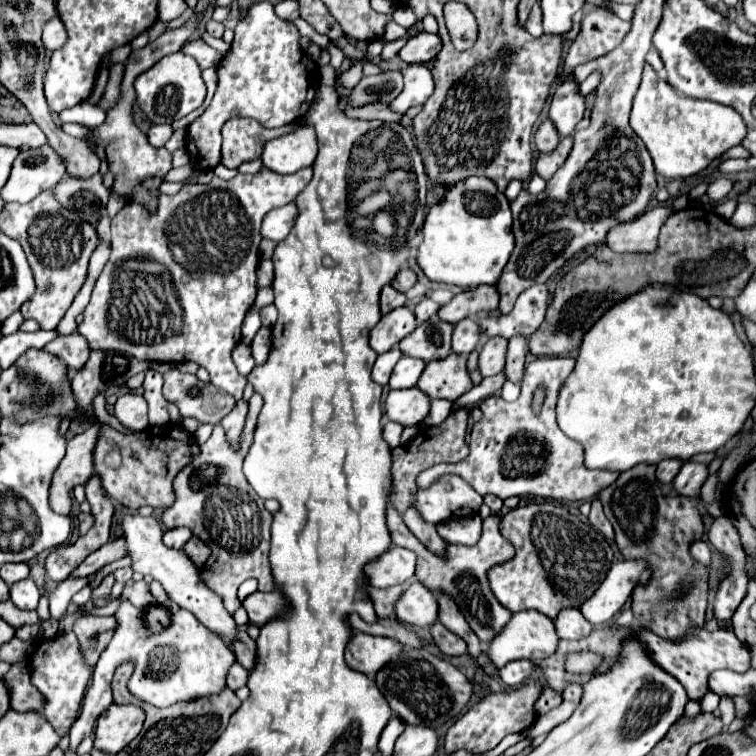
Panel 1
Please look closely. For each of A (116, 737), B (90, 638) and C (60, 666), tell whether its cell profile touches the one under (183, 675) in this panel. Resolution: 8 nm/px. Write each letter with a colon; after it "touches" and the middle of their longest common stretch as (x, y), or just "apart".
A: touches (97, 718)
B: touches (112, 636)
C: touches (82, 698)

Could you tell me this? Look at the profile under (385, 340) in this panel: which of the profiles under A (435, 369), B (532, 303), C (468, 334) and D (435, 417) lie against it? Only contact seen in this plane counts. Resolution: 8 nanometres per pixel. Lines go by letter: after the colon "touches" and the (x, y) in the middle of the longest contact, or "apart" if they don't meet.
A: apart
B: apart
C: apart
D: apart

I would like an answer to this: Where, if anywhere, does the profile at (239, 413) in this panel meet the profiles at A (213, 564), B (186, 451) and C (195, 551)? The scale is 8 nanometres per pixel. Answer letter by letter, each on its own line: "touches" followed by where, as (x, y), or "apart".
A: touches (241, 430)
B: apart
C: apart

